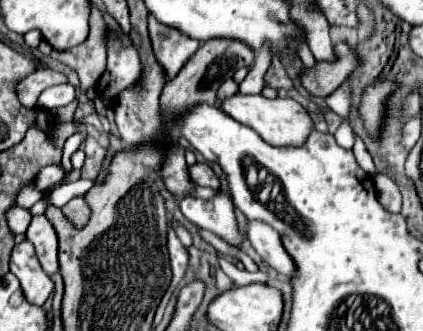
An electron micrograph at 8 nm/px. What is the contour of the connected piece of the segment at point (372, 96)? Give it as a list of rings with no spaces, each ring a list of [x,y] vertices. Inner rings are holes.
[[[380,82],[380,84],[372,84],[366,88],[364,92],[364,100],[360,104],[360,116],[364,120],[366,130],[370,132],[370,136],[376,138],[378,134],[378,126],[382,120],[382,112],[384,112],[384,98],[396,88],[396,84],[392,82]]]

